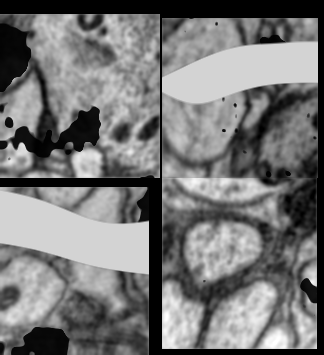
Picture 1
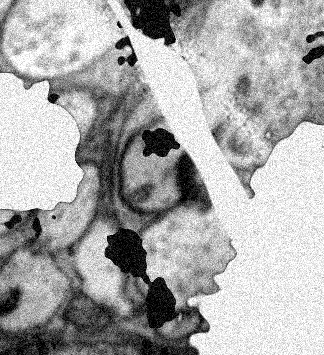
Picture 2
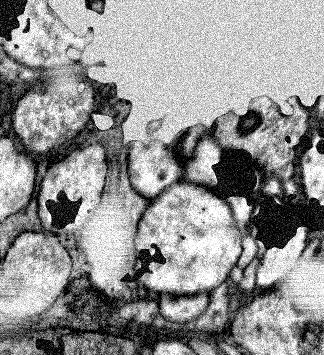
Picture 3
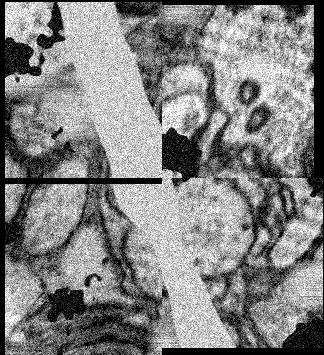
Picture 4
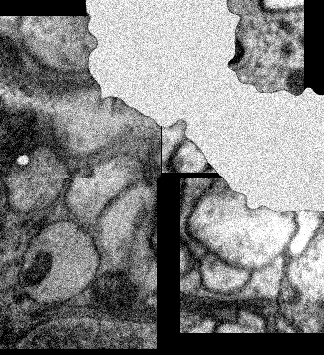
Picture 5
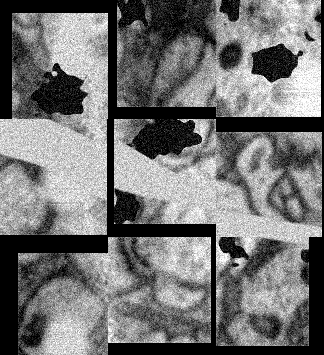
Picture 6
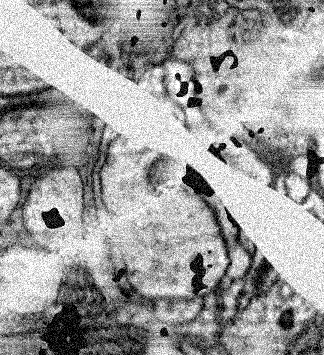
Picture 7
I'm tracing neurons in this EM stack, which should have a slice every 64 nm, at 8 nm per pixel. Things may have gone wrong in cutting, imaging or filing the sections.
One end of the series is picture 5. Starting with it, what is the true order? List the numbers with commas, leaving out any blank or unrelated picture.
5, 6, 1, 2, 4, 3, 7

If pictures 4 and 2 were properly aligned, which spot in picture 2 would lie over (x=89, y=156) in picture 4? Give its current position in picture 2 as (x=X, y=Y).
(x=95, y=165)

